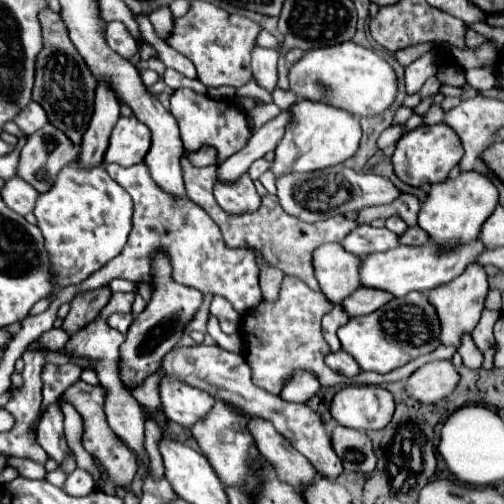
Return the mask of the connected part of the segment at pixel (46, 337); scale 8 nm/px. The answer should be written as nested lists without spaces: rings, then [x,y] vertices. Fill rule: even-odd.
[[[52,328],[52,330],[44,332],[38,340],[40,340],[48,350],[60,350],[60,348],[66,344],[68,334],[66,334],[64,330],[60,330],[60,328]]]

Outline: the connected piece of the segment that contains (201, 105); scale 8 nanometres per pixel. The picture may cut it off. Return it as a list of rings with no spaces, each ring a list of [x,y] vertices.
[[[188,88],[176,90],[172,94],[170,102],[172,102],[170,112],[180,126],[180,138],[184,142],[186,154],[198,152],[202,146],[212,146],[218,152],[218,162],[224,162],[226,158],[230,158],[232,154],[242,150],[242,146],[246,146],[246,142],[252,136],[244,110],[238,110],[238,106],[234,106],[234,102],[212,100],[206,94],[196,94],[194,90],[188,90]]]

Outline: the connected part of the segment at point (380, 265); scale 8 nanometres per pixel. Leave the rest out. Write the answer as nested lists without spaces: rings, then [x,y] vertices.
[[[476,240],[470,242],[458,250],[450,250],[448,254],[436,254],[436,248],[432,244],[426,246],[396,246],[394,250],[386,252],[374,252],[362,258],[360,262],[360,286],[384,290],[392,294],[394,298],[406,296],[412,290],[428,292],[436,288],[438,284],[446,284],[452,278],[460,276],[468,264],[472,264],[478,254],[484,252],[484,246]]]

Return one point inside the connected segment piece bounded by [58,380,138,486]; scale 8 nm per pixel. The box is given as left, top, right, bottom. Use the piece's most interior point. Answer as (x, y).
(118, 460)

